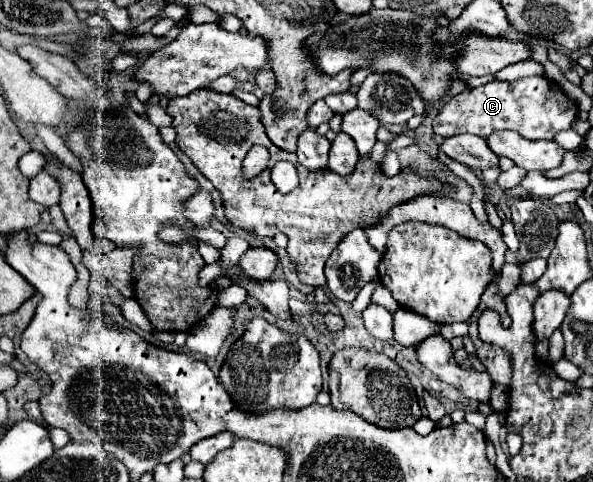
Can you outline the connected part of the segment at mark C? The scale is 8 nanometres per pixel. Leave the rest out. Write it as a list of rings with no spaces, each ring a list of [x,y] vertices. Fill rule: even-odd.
[[[527,77],[511,83],[493,81],[481,87],[465,89],[459,95],[451,97],[433,119],[433,133],[441,137],[473,133],[487,139],[495,131],[509,129],[533,141],[553,139],[559,131],[571,127],[575,121],[575,109],[577,105],[549,79]]]

